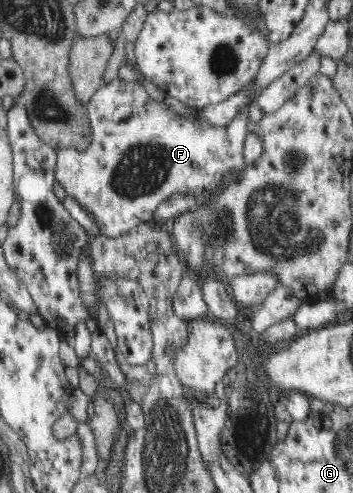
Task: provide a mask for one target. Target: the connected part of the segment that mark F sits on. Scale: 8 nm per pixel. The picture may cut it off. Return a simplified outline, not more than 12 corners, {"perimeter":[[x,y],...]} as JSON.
{"perimeter":[[117,78],[91,142],[54,177],[99,234],[174,194],[200,202],[246,167],[250,105],[226,125]]}

